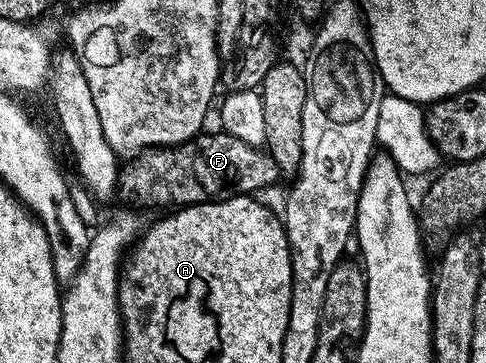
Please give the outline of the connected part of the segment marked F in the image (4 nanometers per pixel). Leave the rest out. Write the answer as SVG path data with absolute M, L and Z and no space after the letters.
M224 133L200 134L188 143L178 143L176 147L151 147L126 163L129 164L120 168L120 194L137 203L150 203L153 207L174 203L172 206L180 209L235 195L253 195L282 178L281 170L268 150L258 150Z

